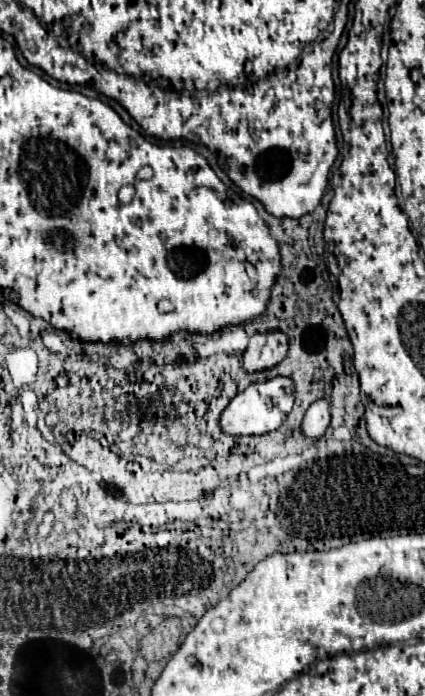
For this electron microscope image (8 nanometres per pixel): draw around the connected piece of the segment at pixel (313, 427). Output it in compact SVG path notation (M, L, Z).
M320 398L316 400L308 410L302 420L302 432L308 438L320 438L330 424L330 402Z

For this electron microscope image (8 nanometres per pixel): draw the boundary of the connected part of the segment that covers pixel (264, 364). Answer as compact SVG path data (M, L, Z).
M270 330L270 332L256 332L250 338L248 348L244 350L242 366L246 372L256 372L264 368L276 366L280 360L284 360L288 352L288 334L282 330Z

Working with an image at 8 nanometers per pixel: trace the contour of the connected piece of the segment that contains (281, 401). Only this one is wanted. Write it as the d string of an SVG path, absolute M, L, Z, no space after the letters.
M274 376L264 382L254 382L226 406L226 410L220 416L220 426L226 434L232 434L232 436L268 434L276 430L292 412L294 398L296 398L294 392L296 392L294 380L288 376Z

